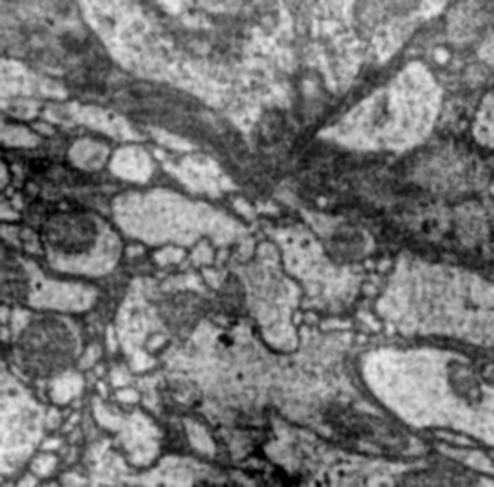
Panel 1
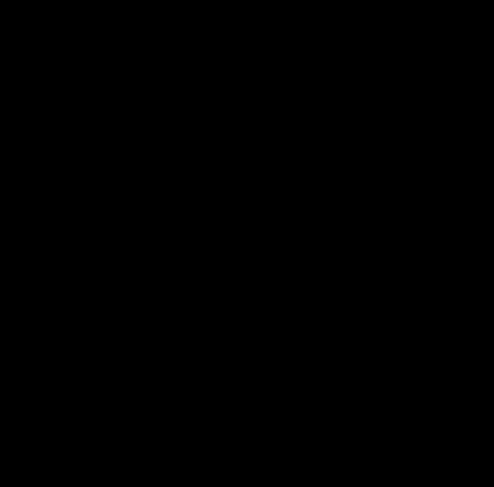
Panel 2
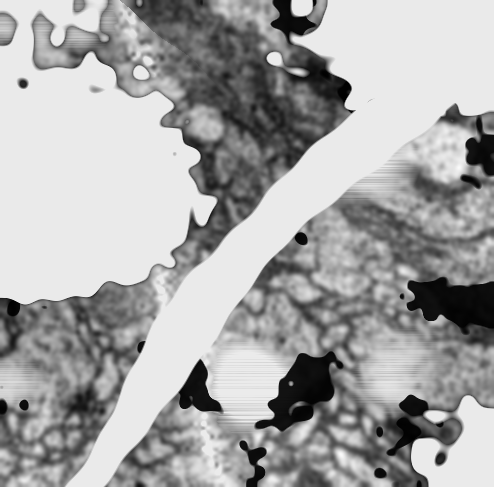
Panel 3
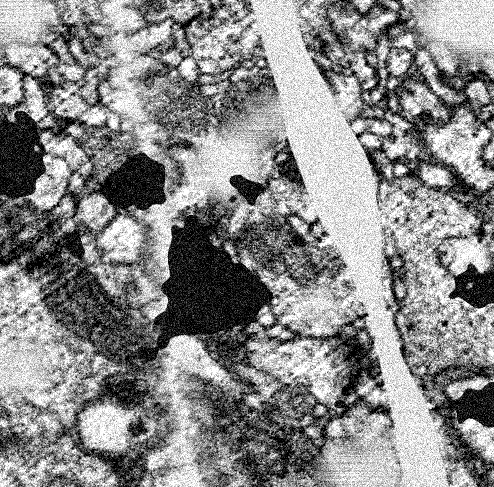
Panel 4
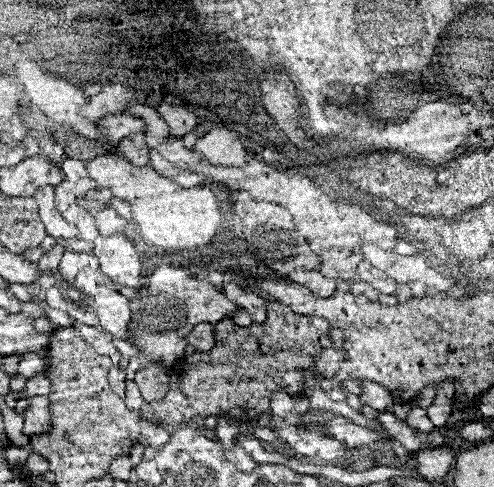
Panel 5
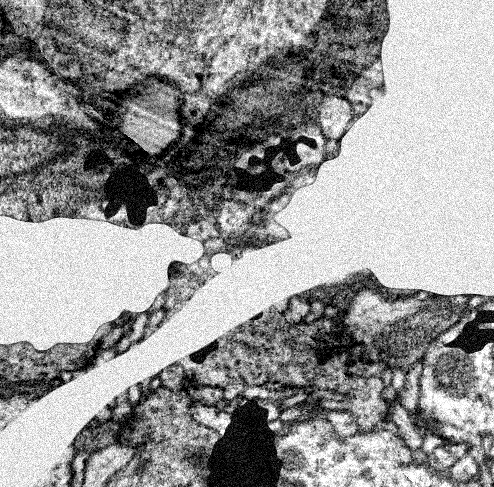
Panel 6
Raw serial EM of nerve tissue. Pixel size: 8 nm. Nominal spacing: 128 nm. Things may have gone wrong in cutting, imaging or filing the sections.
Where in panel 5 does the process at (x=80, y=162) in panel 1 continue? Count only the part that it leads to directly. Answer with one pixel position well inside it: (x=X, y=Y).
(x=179, y=120)

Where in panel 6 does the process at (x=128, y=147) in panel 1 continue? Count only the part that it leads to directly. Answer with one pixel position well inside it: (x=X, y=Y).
(x=305, y=151)

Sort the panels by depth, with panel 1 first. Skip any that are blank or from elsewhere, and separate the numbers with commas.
1, 4, 6, 3, 5

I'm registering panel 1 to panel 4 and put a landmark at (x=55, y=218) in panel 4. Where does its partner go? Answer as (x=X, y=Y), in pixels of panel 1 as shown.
(x=92, y=98)

